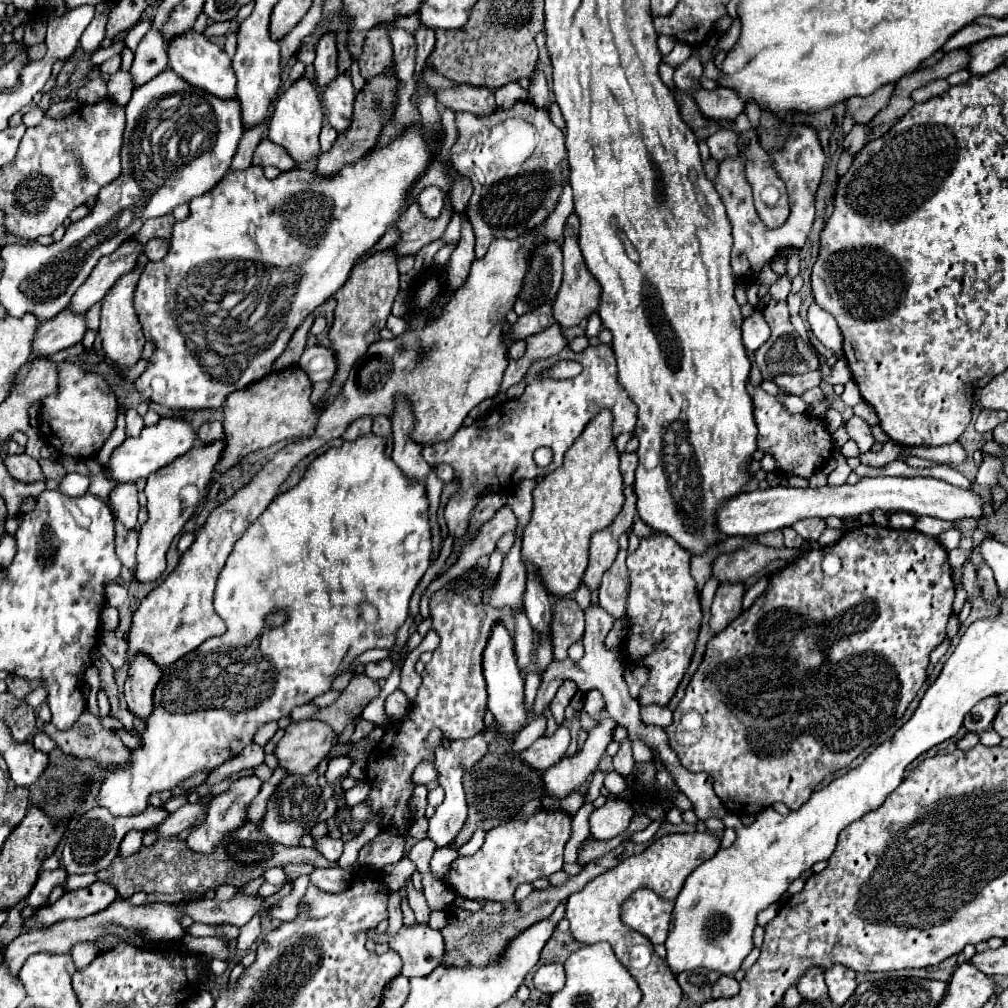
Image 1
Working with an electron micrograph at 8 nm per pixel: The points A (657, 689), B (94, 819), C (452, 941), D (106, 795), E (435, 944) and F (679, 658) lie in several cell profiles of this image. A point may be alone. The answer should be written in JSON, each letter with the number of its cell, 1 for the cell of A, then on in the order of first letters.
{"A":1,"B":2,"C":3,"D":4,"E":5,"F":1}

